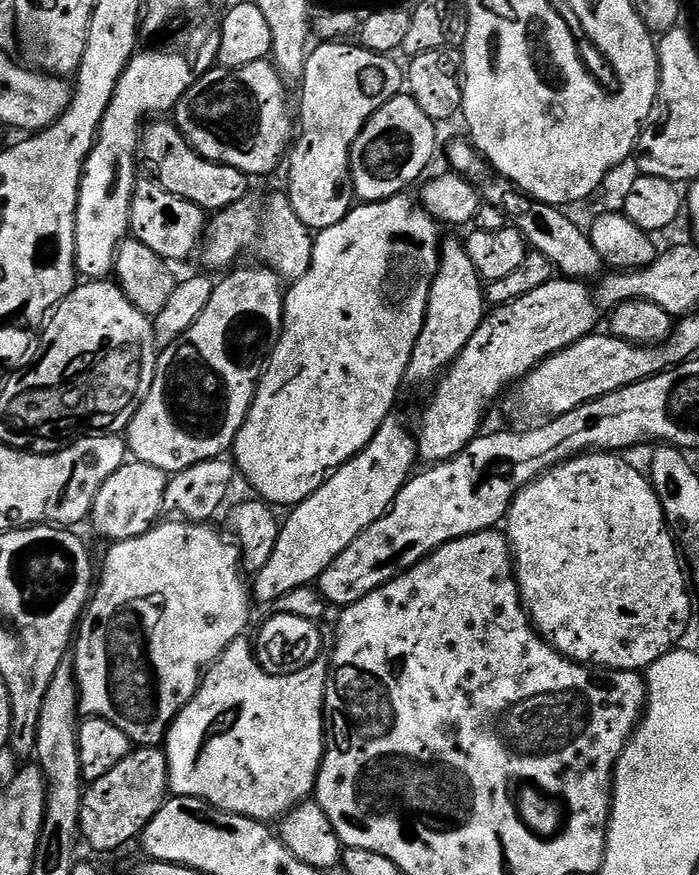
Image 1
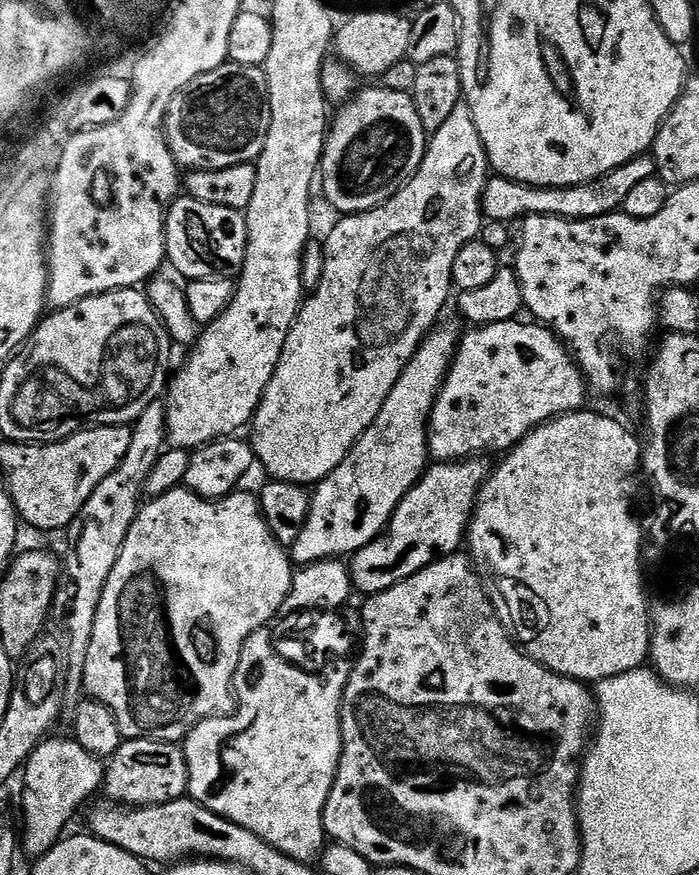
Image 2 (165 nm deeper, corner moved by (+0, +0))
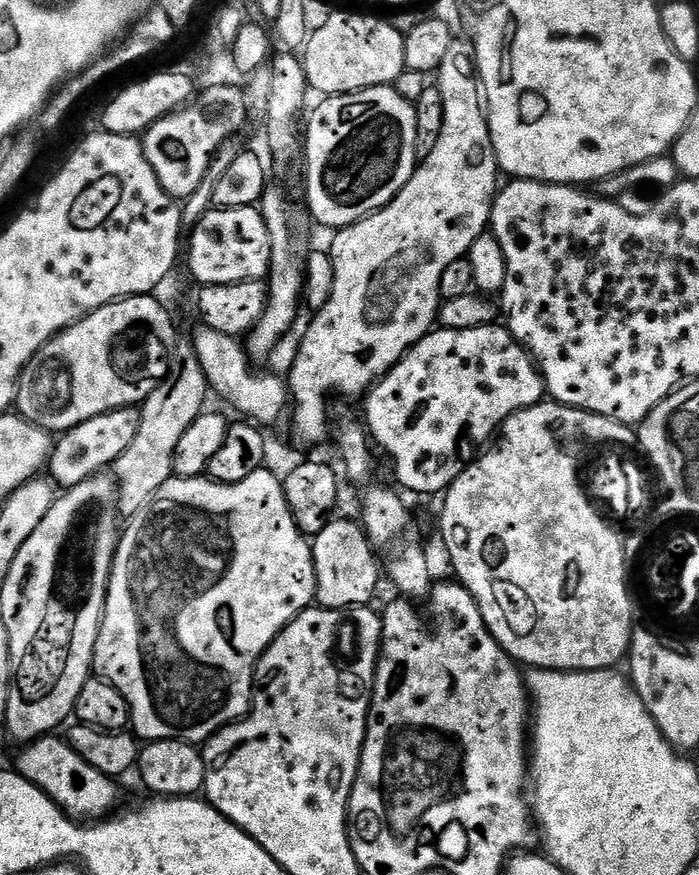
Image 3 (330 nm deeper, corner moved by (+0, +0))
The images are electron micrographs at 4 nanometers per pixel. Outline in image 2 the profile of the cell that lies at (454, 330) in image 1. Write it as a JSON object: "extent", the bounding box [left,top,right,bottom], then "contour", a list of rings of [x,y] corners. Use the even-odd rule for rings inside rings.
{"extent":[290,324,462,565],"contour":[[[443,324],[425,336],[398,382],[394,382],[394,390],[390,390],[386,402],[382,402],[378,418],[374,418],[371,426],[360,435],[346,459],[315,485],[306,526],[302,534],[298,534],[298,542],[290,546],[293,565],[348,558],[353,552],[362,550],[387,529],[402,498],[429,467],[428,419],[448,377],[462,335],[461,329]]]}

